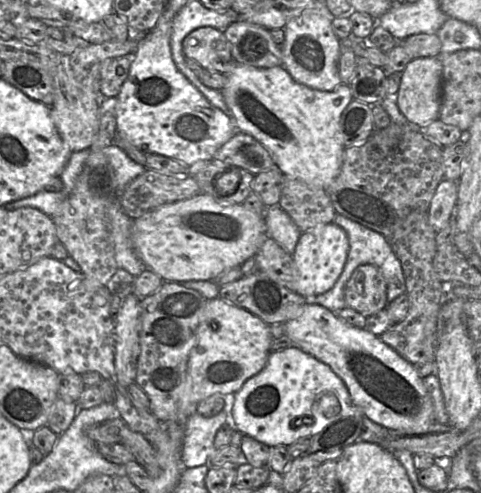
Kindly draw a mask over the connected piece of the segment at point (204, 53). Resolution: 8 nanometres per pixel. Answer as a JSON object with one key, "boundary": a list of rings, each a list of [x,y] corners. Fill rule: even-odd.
{"boundary":[[[201,27],[189,33],[183,40],[182,50],[186,58],[197,61],[204,69],[219,73],[230,72],[237,63],[231,56],[230,43],[224,33],[212,27]]]}

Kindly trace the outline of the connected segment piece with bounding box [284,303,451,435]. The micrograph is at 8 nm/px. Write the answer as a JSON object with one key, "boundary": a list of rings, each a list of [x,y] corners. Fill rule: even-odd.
{"boundary":[[[315,303],[307,305],[300,315],[285,322],[284,327],[285,335],[295,347],[331,367],[347,386],[354,404],[372,421],[406,435],[423,435],[451,428],[438,426],[423,379],[411,363],[380,337],[342,321]]]}

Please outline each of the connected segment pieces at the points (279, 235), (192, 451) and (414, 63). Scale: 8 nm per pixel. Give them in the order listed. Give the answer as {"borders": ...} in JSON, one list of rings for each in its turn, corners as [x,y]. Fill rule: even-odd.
{"borders":[[[[271,205],[266,208],[264,220],[267,235],[292,255],[302,232],[290,216],[279,205]]],[[[235,393],[225,394],[225,407],[215,416],[204,417],[196,412],[189,417],[185,426],[182,446],[182,460],[187,468],[205,464],[208,468],[213,468],[211,460],[217,431],[225,423],[233,429],[236,428],[232,415],[235,397]]],[[[439,57],[413,59],[401,73],[401,84],[395,101],[412,127],[423,128],[439,119],[443,66]]]]}

